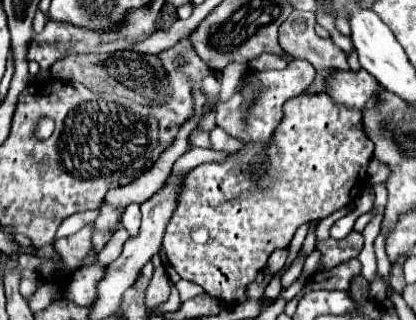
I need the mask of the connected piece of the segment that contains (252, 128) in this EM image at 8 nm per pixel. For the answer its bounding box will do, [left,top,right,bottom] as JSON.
[212,60,314,142]

